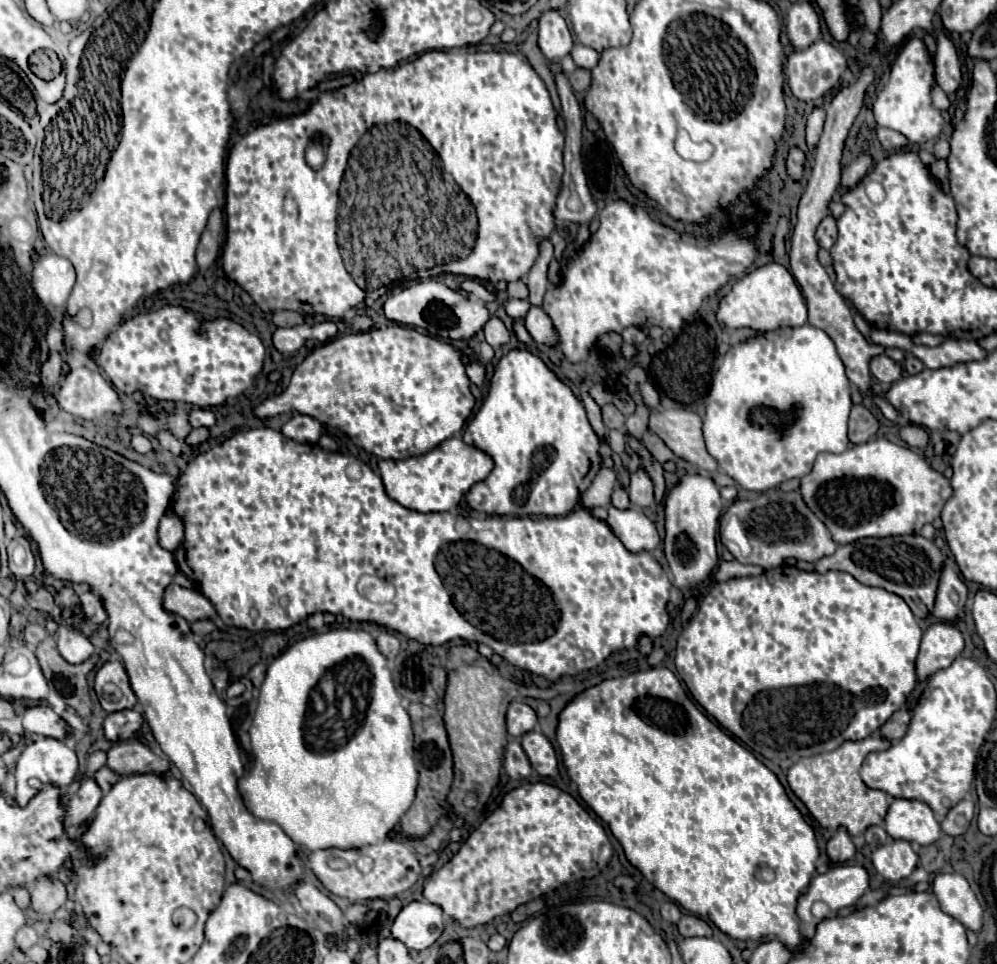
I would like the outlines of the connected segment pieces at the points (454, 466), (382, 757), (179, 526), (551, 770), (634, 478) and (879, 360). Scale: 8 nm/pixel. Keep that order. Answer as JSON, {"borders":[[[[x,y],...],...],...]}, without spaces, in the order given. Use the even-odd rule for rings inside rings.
{"borders":[[[[453,437],[443,441],[439,447],[431,449],[425,455],[407,457],[399,461],[379,461],[381,477],[387,495],[401,503],[407,509],[419,513],[435,513],[435,511],[453,511],[459,507],[459,501],[469,493],[469,489],[483,481],[493,471],[493,459],[473,447],[467,445],[463,439]]],[[[329,629],[325,633],[317,633],[317,635],[297,641],[283,655],[275,657],[273,663],[269,665],[269,673],[265,675],[265,681],[259,691],[259,705],[257,705],[249,735],[251,735],[251,743],[253,743],[255,763],[253,763],[253,769],[239,781],[239,791],[241,791],[247,807],[251,807],[251,813],[255,817],[277,823],[297,845],[305,845],[311,851],[329,849],[329,847],[351,849],[351,847],[379,843],[399,823],[401,815],[411,807],[411,803],[415,799],[419,773],[417,773],[415,761],[413,761],[411,717],[409,717],[407,709],[401,705],[401,697],[393,685],[391,669],[387,667],[387,657],[379,651],[377,639],[363,629],[359,629],[359,631]]],[[[171,509],[161,517],[159,523],[159,545],[167,551],[175,551],[185,537],[185,523]]],[[[529,731],[527,735],[521,737],[521,745],[533,765],[533,769],[543,775],[543,777],[557,777],[557,755],[553,745],[549,743],[549,739],[543,733],[537,731]]],[[[639,467],[635,473],[631,473],[631,483],[629,483],[627,491],[629,491],[631,503],[635,507],[653,505],[653,481],[643,467]]],[[[887,355],[873,357],[869,363],[869,369],[871,369],[871,375],[881,383],[895,383],[903,377],[901,365],[895,363],[893,359],[889,359]]]]}

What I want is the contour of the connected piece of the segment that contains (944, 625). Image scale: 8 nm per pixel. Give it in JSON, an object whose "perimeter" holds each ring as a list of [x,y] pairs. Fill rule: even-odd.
{"perimeter":[[[937,621],[933,623],[921,643],[919,659],[917,659],[917,671],[919,671],[919,681],[927,679],[939,669],[949,667],[965,649],[965,639],[963,633],[947,621]]]}

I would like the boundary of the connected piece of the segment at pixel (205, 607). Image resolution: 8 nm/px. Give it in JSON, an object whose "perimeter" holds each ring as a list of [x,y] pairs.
{"perimeter":[[[171,583],[163,593],[163,609],[181,615],[189,623],[197,619],[213,619],[215,607],[207,601],[207,597],[197,589],[185,589],[177,583]]]}

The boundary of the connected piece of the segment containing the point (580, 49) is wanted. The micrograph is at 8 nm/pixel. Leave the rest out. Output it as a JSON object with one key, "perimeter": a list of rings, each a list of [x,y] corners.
{"perimeter":[[[575,43],[571,55],[573,55],[573,61],[579,67],[585,67],[585,69],[593,69],[599,63],[599,53],[595,49],[591,49],[591,47],[583,47],[581,43]]]}

